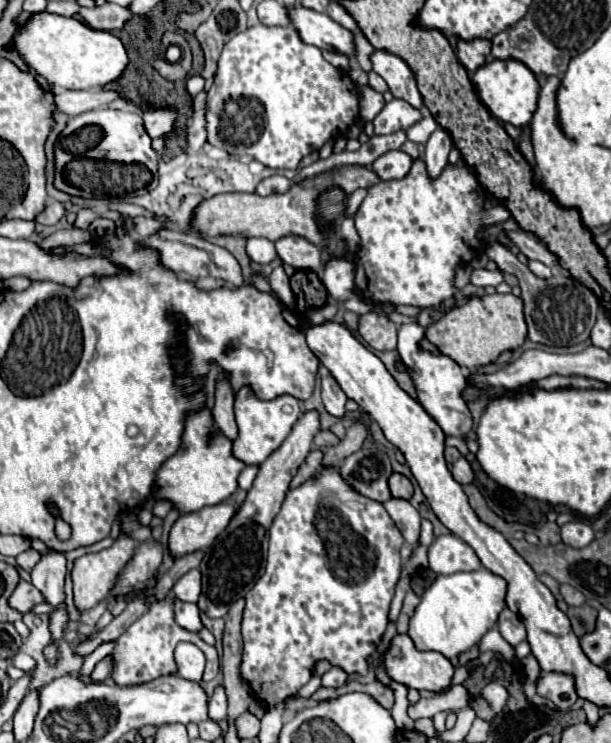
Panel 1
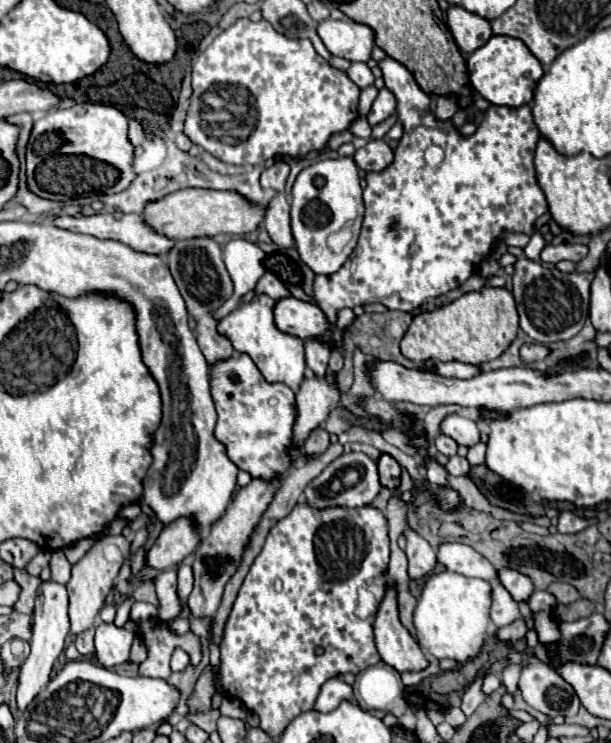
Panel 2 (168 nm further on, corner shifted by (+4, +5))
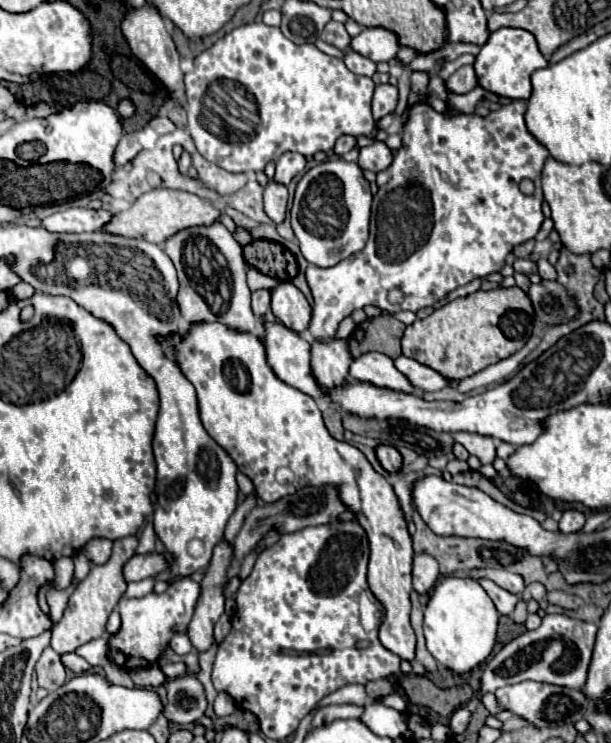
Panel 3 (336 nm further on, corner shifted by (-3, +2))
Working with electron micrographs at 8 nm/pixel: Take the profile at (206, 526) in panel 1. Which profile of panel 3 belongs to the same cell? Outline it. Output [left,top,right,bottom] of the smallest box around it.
[123,554,171,580]

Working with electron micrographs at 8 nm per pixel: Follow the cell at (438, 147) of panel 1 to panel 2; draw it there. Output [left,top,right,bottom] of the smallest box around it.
[436,95,458,119]

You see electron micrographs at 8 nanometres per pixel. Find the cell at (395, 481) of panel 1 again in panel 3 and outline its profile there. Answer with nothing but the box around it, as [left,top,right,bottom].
[377,446,403,474]

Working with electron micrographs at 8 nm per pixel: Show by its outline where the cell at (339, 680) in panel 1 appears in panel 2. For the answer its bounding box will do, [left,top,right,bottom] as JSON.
[314,677,353,713]

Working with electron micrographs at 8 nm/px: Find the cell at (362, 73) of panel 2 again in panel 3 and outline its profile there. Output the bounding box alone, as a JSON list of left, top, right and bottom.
[345,50,377,76]

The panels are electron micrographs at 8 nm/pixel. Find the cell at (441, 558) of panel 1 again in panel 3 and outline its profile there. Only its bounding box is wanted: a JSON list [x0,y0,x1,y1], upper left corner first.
[469,568,525,594]

